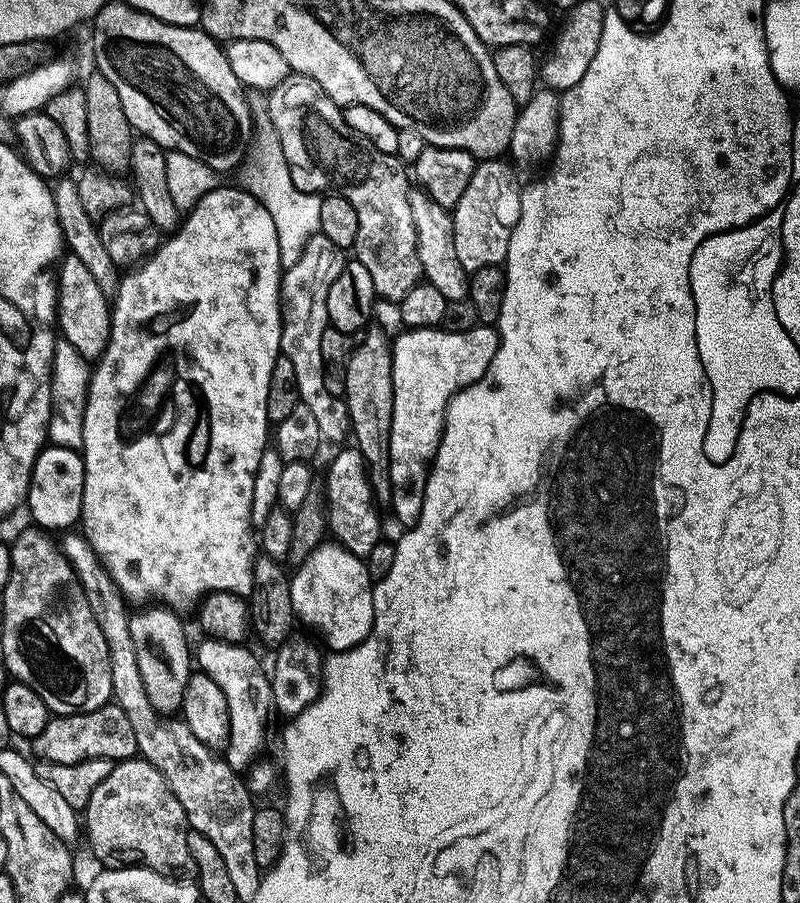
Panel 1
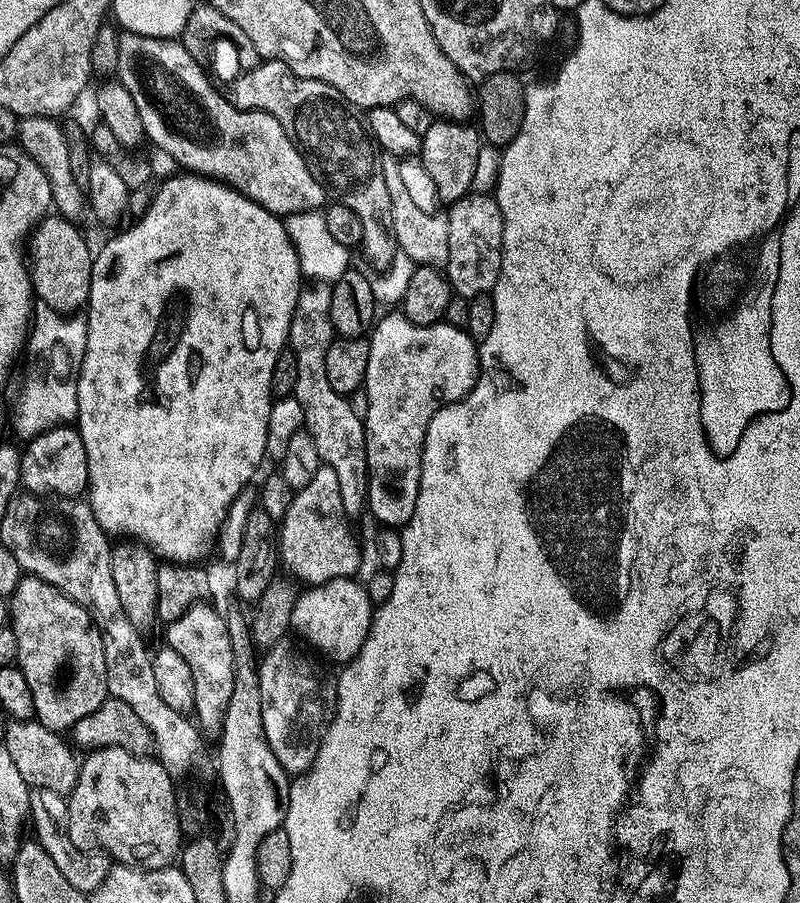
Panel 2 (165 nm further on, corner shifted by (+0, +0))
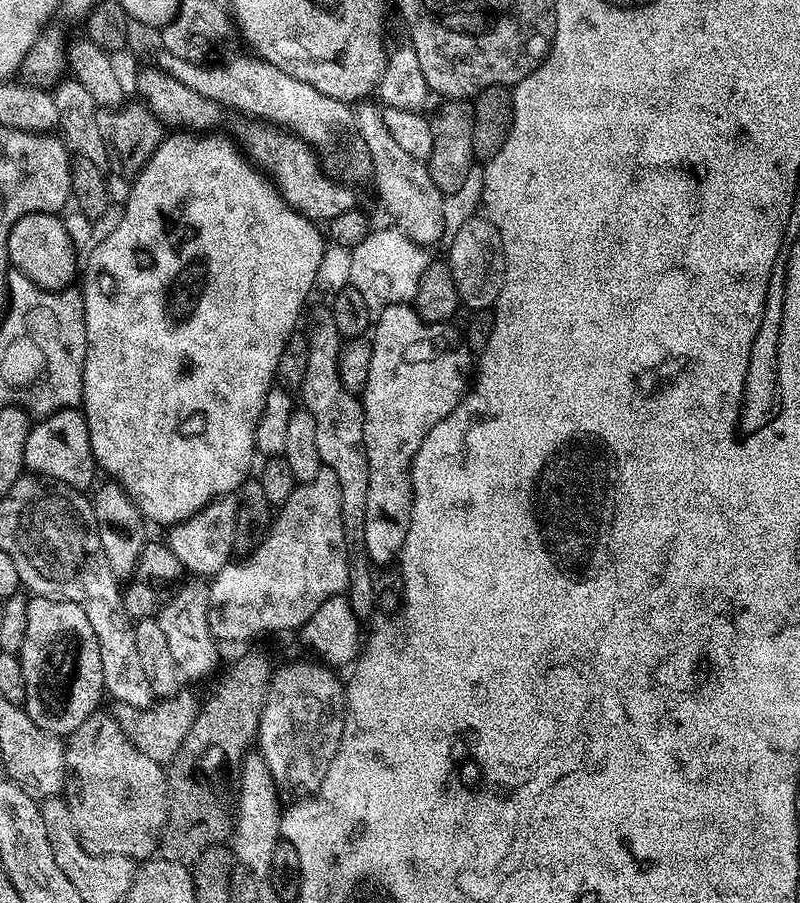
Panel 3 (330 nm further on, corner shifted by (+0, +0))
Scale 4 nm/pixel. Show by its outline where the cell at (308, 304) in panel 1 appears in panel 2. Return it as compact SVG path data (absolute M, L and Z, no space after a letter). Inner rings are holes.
M326 280L305 283L298 294L296 309L290 322L287 347L298 362L298 382L294 395L302 402L304 426L318 446L321 464L330 466L338 474L338 490L342 493L342 506L349 517L356 518L368 503L368 463L364 422L359 411L352 409L352 400L340 396L326 378L326 350L332 345L334 333L330 318L332 284Z

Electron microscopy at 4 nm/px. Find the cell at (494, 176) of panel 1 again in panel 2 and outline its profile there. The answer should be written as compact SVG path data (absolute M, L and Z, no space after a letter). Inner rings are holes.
M473 191L447 209L450 226L450 254L446 275L457 296L482 296L495 288L502 270L502 210L495 195Z

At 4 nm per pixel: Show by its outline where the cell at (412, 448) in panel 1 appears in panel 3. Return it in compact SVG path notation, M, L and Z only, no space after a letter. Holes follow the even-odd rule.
M407 303L382 309L375 317L370 339L370 378L366 378L362 393L364 449L370 470L366 550L369 561L379 566L393 563L404 548L412 509L412 459L426 434L463 398L470 384L470 353L459 331L448 324L424 323Z

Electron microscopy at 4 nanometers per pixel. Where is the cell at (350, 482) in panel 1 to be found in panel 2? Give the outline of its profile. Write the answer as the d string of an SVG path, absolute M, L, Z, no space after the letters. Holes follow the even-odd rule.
M321 464L318 474L310 478L307 486L302 486L293 495L290 502L290 510L286 510L283 520L278 524L278 556L289 573L297 581L305 585L321 584L330 582L334 578L343 576L352 578L357 575L360 568L360 544L352 533L348 511L342 506L342 493L338 490L338 474L330 470L330 466Z

